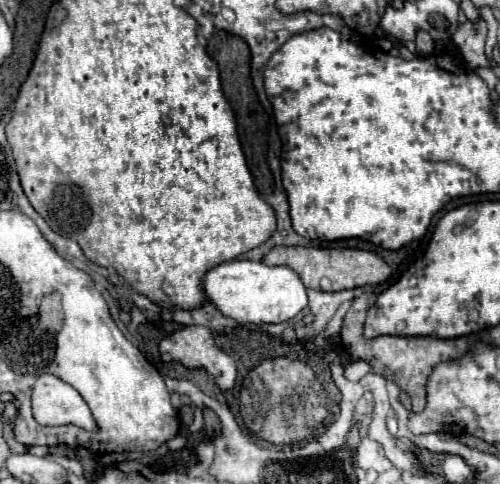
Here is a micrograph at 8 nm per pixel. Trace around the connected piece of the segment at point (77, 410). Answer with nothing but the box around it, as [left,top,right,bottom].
[31,375,97,431]

